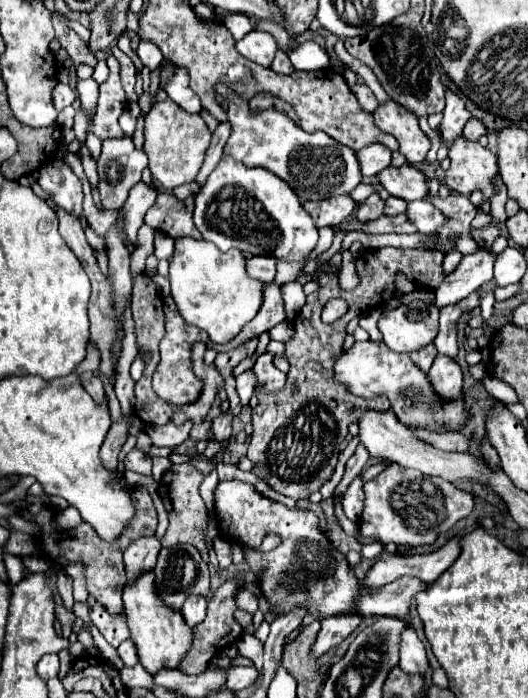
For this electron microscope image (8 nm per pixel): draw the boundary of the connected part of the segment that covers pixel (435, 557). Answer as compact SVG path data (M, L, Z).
M459 537L449 539L443 547L431 551L431 553L419 553L419 555L402 556L399 553L383 553L377 557L365 579L359 581L359 585L379 589L397 577L409 575L417 577L425 583L433 583L443 571L447 571L459 557L461 553L461 543Z

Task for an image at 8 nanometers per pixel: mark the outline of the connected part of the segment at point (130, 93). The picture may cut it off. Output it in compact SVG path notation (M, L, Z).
M113 47L113 55L119 59L121 63L121 81L123 81L123 89L127 93L127 99L129 101L137 101L137 95L135 95L135 81L137 81L137 75L135 75L135 65L129 57L125 57L123 51L119 51L117 47Z

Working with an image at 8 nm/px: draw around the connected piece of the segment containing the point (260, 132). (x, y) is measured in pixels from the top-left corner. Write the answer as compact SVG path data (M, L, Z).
M217 85L217 93L225 95L225 99L229 101L227 115L231 121L231 137L223 153L231 155L235 161L241 161L247 167L259 165L273 171L283 181L287 181L303 201L347 195L361 183L363 175L353 149L335 143L323 131L305 133L297 123L293 123L285 113L277 111L275 107L261 113L251 113L249 103L225 85Z

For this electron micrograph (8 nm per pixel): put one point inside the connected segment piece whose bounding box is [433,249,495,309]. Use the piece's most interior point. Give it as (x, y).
(473, 271)

